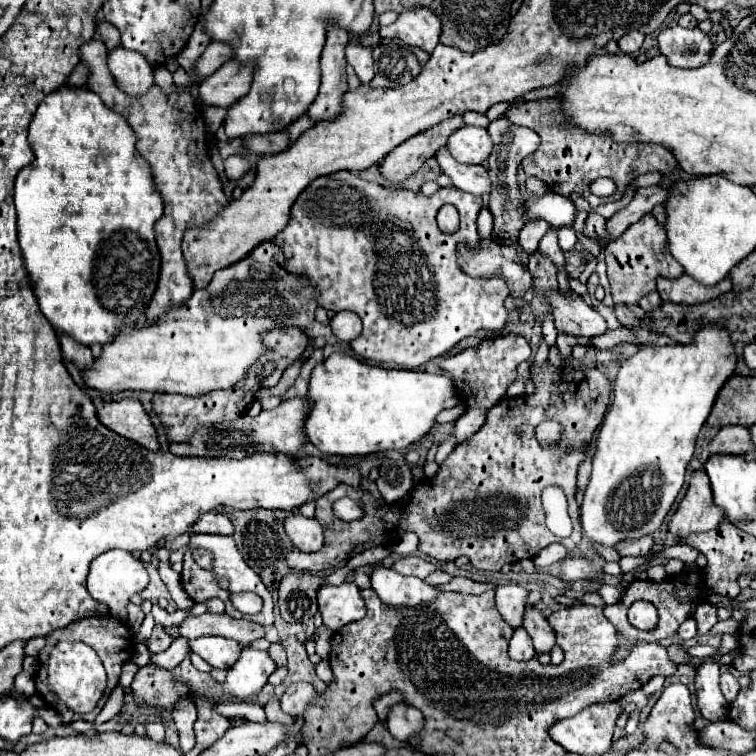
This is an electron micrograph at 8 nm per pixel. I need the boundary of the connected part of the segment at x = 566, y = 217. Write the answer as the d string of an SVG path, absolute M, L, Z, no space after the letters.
M548 191L540 199L526 197L524 209L526 209L526 221L542 217L554 227L564 227L564 225L572 227L574 225L574 213L576 213L574 203L562 195L552 193L552 191Z

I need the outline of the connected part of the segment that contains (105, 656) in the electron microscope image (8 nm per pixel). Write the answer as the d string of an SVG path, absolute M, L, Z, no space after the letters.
M86 617L86 619L80 619L80 621L74 621L72 625L68 625L66 629L56 629L52 631L52 635L46 635L46 645L44 649L40 651L38 655L38 661L40 661L40 669L36 673L36 687L38 691L42 693L44 699L48 699L52 703L52 707L68 721L70 717L70 709L66 709L64 705L60 705L60 701L54 697L54 693L50 693L50 687L46 685L46 677L48 677L48 655L52 651L52 647L60 641L60 639L70 639L70 641L82 641L86 645L90 645L98 657L102 659L102 665L106 667L106 673L110 673L110 689L114 689L118 685L118 679L120 679L120 669L126 661L130 661L132 657L132 637L130 637L130 629L122 623L122 621L116 621L114 617Z

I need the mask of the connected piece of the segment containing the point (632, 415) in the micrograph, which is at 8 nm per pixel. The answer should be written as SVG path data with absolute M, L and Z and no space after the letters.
M702 325L690 345L642 347L620 365L614 381L614 401L596 437L592 477L582 501L582 527L592 543L614 547L624 539L652 535L662 525L684 485L684 473L692 459L696 437L710 415L718 391L734 375L734 369L736 353L730 333L718 329L718 325Z

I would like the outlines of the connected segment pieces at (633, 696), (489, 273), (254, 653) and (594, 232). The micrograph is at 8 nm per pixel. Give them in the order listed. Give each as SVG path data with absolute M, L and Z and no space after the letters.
M638 689L638 691L634 691L634 693L628 693L626 697L622 697L620 701L618 701L622 707L632 707L632 705L636 705L638 709L642 709L642 707L646 707L646 703L648 703L648 697Z
M484 239L478 249L458 245L458 265L472 277L502 277L510 287L510 297L520 299L532 287L532 275L526 267L528 253L520 245L496 245Z
M244 647L240 659L228 669L228 677L224 681L226 697L238 701L250 701L258 697L260 689L274 671L276 663L268 657L266 651Z
M588 213L588 219L586 219L586 227L584 227L584 233L588 237L606 237L606 219L598 213Z

